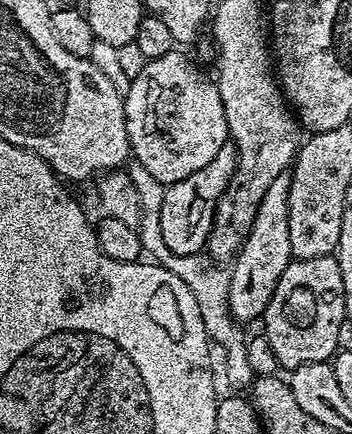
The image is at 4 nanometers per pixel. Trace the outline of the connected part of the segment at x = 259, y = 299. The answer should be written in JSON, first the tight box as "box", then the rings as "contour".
{"box":[228,175,294,321],"contour":[[[287,175],[274,178],[262,194],[262,202],[258,202],[258,210],[254,214],[254,226],[250,226],[250,234],[244,239],[240,251],[235,253],[236,265],[230,268],[228,285],[228,311],[237,321],[259,321],[264,315],[266,306],[278,286],[278,278],[282,278],[282,270],[294,258],[290,250],[290,202],[288,201]]]}

